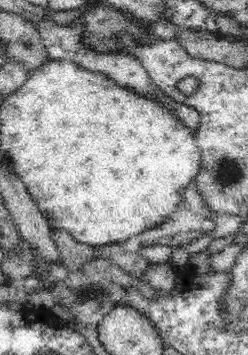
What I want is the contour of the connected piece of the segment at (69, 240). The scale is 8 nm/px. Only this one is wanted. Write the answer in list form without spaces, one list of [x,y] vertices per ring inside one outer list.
[[[52,228],[52,235],[56,242],[60,257],[69,271],[80,274],[82,267],[90,263],[95,256],[93,247],[88,244],[80,243],[72,237],[72,234],[62,229]]]

